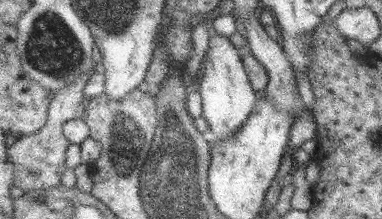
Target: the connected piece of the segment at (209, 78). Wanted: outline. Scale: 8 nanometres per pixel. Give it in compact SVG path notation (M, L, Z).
M207 22L207 30L211 47L208 50L205 71L199 85L199 93L203 100L201 116L208 123L211 140L225 140L232 138L245 126L256 108L260 95L253 88L240 49L231 44L229 37L217 34L213 30L212 22Z

